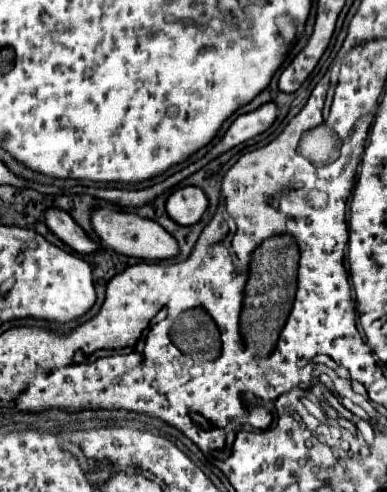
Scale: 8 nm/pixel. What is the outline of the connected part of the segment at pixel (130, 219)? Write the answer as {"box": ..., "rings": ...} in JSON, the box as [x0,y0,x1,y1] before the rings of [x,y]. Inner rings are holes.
{"box":[92,208,180,260],"rings":[[[100,208],[92,216],[92,226],[106,248],[116,250],[126,256],[134,256],[134,258],[142,258],[142,260],[168,260],[168,258],[178,256],[178,252],[180,252],[174,236],[170,236],[158,222],[140,218],[138,214]]]}

